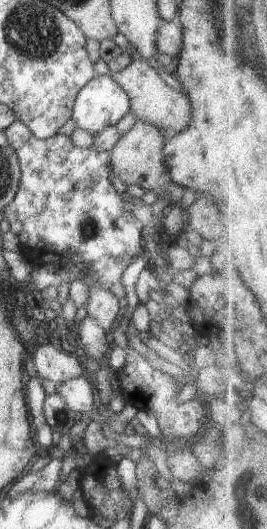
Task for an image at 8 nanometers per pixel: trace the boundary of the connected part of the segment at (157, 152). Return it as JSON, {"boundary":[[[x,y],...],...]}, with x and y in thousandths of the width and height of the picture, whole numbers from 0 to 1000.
{"boundary":[[[513,229],[483,250],[461,251],[408,287],[416,321],[472,348],[517,348],[543,361],[581,363],[596,372],[640,367],[667,378],[689,355],[655,352],[610,306],[607,280],[618,259],[573,236]]]}

